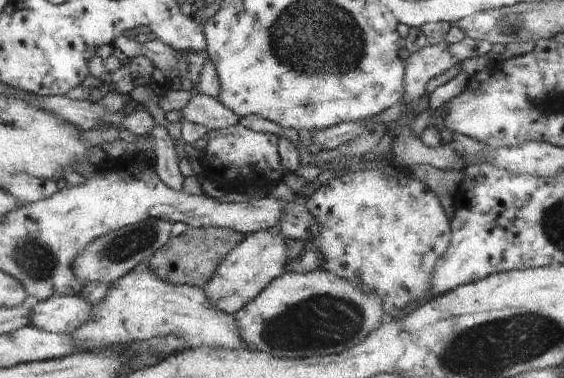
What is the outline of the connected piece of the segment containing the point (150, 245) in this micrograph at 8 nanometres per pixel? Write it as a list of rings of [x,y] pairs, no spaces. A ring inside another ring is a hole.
[[[148,218],[136,225],[112,230],[102,235],[94,242],[90,242],[86,251],[76,259],[74,273],[82,278],[83,282],[102,281],[112,283],[120,276],[126,275],[134,269],[136,264],[147,262],[168,241],[173,223],[168,220]]]

